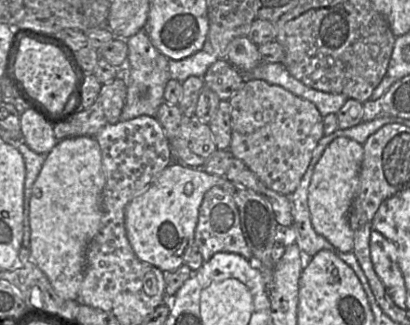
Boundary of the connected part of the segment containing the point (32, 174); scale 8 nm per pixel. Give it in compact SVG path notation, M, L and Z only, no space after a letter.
M24 141L18 146L19 152L22 154L25 167L26 177L24 183L24 234L22 245L29 248L30 246L30 223L29 221L29 209L30 209L30 198L32 194L32 187L37 179L42 166L45 162L47 154L40 154L33 151Z

